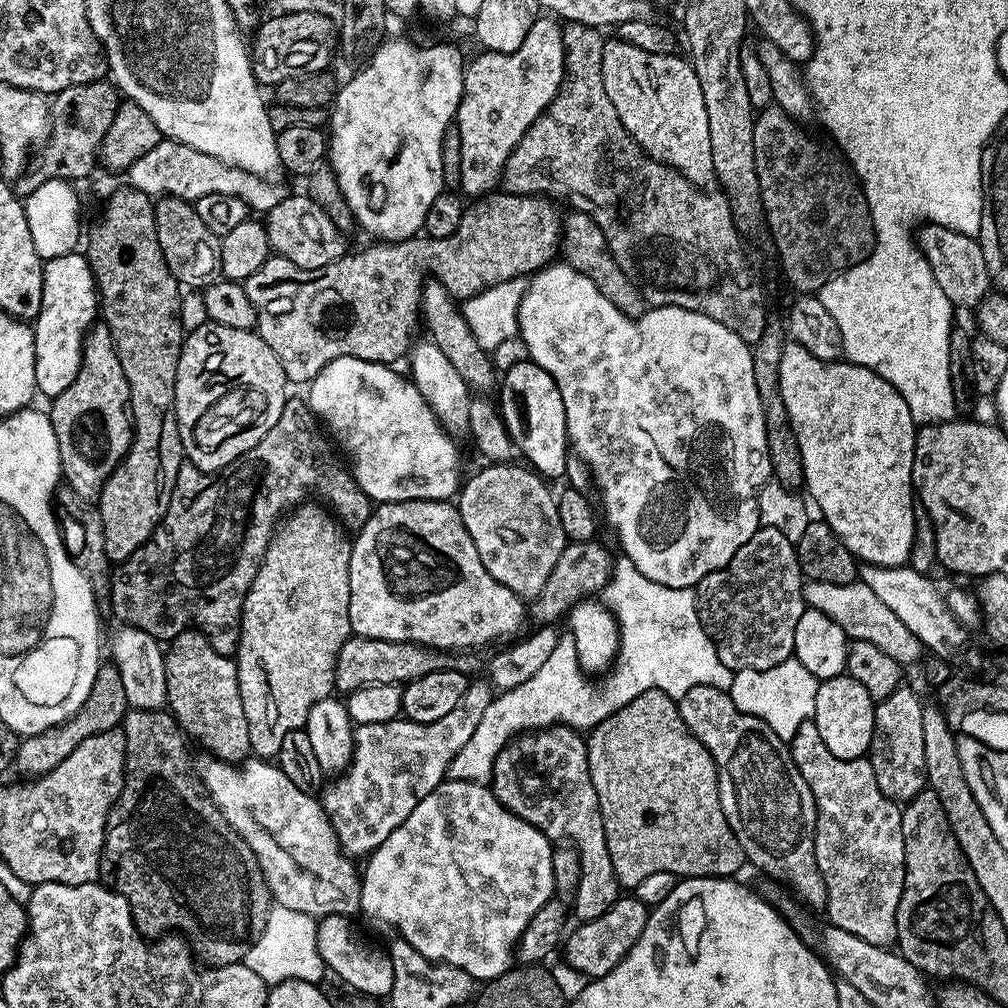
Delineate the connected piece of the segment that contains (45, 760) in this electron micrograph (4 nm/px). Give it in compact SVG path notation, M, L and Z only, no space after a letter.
M101 666L94 678L94 686L90 686L90 694L86 694L86 702L78 706L78 710L69 720L64 720L37 736L25 736L17 743L15 771L20 771L24 775L21 777L24 778L46 775L50 770L54 770L54 766L58 766L58 762L62 762L62 758L67 758L74 751L74 746L86 742L86 738L94 738L94 734L102 734L111 728L120 728L128 711L122 674L115 666Z

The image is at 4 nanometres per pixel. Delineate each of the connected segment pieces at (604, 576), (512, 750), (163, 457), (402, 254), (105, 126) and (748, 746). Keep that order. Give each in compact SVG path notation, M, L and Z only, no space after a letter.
M600 542L586 544L565 543L558 562L554 562L554 570L550 570L550 578L546 578L546 586L530 604L530 616L540 626L552 626L556 619L563 617L573 606L603 593L608 580L614 571L614 556L611 556Z
M551 724L548 728L538 728L534 732L522 732L515 740L508 741L502 751L498 754L498 758L492 767L492 779L490 787L494 795L498 798L498 802L502 806L506 806L506 810L510 810L518 818L522 818L526 822L530 822L538 830L542 830L542 834L548 840L553 842L567 842L575 847L580 854L580 881L574 893L574 901L576 900L576 920L587 922L594 918L602 918L602 914L606 914L606 910L610 910L614 906L616 900L621 899L622 889L616 875L614 874L614 866L610 862L610 850L606 850L606 834L602 826L602 810L598 806L598 794L594 794L594 782L590 778L590 766L588 765L588 746L585 737L581 735L575 728L567 728L564 724Z
M123 187L105 202L104 213L101 214L92 237L89 240L87 237L86 240L88 264L96 276L98 296L102 301L102 320L108 325L114 338L118 362L122 362L122 374L126 374L126 382L130 386L128 402L132 417L132 445L128 448L128 455L114 470L98 497L106 538L106 554L112 562L128 560L134 550L151 540L153 530L160 525L160 519L170 506L178 470L186 460L174 415L176 371L180 348L186 335L180 321L182 288L170 274L162 250L158 246L156 206L153 197L134 187Z
M489 194L481 196L475 202L469 203L465 207L462 218L458 222L458 230L446 238L434 238L433 236L425 235L423 237L424 240L413 238L399 242L372 242L372 245L365 252L356 252L353 256L352 253L345 254L338 262L334 262L330 266L322 266L318 270L302 270L302 266L294 266L294 262L290 262L286 258L275 254L269 255L265 264L249 280L243 281L243 285L246 294L250 298L250 302L256 308L255 331L259 332L260 337L266 342L266 346L270 346L270 350L274 350L274 354L278 354L278 358L282 362L282 370L286 374L289 385L307 385L327 364L334 362L334 358L349 356L350 358L358 358L366 362L387 364L389 366L395 365L397 363L395 360L400 360L403 356L405 359L406 353L413 343L412 331L415 330L416 324L418 328L418 321L421 319L420 287L422 279L420 280L420 275L423 272L429 272L427 275L431 279L438 281L442 286L446 286L446 290L450 293L453 300L463 302L469 300L474 294L478 294L495 284L501 284L507 280L519 280L521 278L531 277L533 274L539 272L540 269L547 268L549 264L553 263L557 259L558 249L562 244L562 212L556 209L559 207L547 196L496 195Z
M104 78L55 93L50 100L52 131L47 140L33 151L28 169L14 181L17 196L27 198L42 186L42 182L86 179L98 168L102 138L106 138L106 130L110 130L110 122L114 122L114 114L121 103L122 96L116 85Z
M699 684L686 690L678 703L682 722L716 763L722 814L742 846L745 861L785 884L806 907L823 913L828 899L814 858L816 803L806 778L792 764L791 747L765 721L743 713L723 688Z

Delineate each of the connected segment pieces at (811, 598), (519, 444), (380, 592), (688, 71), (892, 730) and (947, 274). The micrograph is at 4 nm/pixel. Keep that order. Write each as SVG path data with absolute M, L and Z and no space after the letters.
M808 580L803 589L805 605L826 614L826 618L834 618L834 622L838 622L838 626L842 626L842 630L852 640L874 642L874 646L878 646L882 654L890 654L890 658L894 658L902 666L909 666L908 664L914 663L916 659L921 659L922 645L919 638L906 628L905 623L870 590L869 586L861 582L835 585L831 582Z
M529 359L523 360L503 369L502 379L498 384L499 392L500 417L504 419L506 430L512 435L512 442L519 455L524 455L523 459L541 476L563 477L568 471L570 445L566 410L562 406L562 394L558 394L558 386L554 386L554 378L550 378L550 374L542 370L542 366L533 364Z
M394 500L384 502L373 511L372 516L355 533L350 554L350 626L353 633L375 640L389 640L403 644L422 644L426 648L435 648L451 653L453 650L480 650L483 644L492 644L495 640L507 641L515 637L526 620L526 604L521 597L514 594L502 582L498 582L482 566L482 558L478 558L478 549L474 547L474 538L466 530L460 517L459 507L447 500Z
M612 38L604 45L602 54L602 82L622 126L640 144L640 149L652 159L681 172L691 184L708 186L713 183L712 151L710 150L710 122L706 118L706 102L702 102L702 86L698 86L696 71L687 59L676 60L671 55L646 53L637 46Z
M907 686L895 688L876 705L870 759L885 796L907 802L926 788L926 754L922 751L922 710L925 705Z
M928 222L919 229L918 247L928 260L938 286L942 286L942 294L946 294L953 306L960 307L961 304L962 307L972 310L989 295L986 258L982 258L980 241L976 236L967 236L964 232L955 232L941 224Z

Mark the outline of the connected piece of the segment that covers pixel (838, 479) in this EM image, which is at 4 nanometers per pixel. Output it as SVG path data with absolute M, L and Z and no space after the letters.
M788 342L784 345L778 378L782 390L782 402L786 402L786 414L790 414L792 429L798 438L798 446L802 450L806 492L812 495L813 502L820 507L821 513L819 515L822 520L831 526L834 534L848 547L857 561L878 567L907 565L911 546L915 540L915 516L912 509L914 503L912 467L914 466L914 446L916 445L918 425L912 416L910 406L906 406L902 394L898 394L898 390L894 390L894 386L890 386L890 382L886 382L886 378L882 378L876 368L863 368L857 364L849 364L840 360L819 360L814 358L814 354L807 352L802 345L795 342Z

